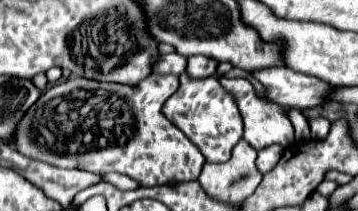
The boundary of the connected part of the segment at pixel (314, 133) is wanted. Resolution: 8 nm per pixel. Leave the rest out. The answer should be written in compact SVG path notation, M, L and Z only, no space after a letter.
M322 117L308 120L311 130L311 139L322 140L326 138L330 130L330 122Z

